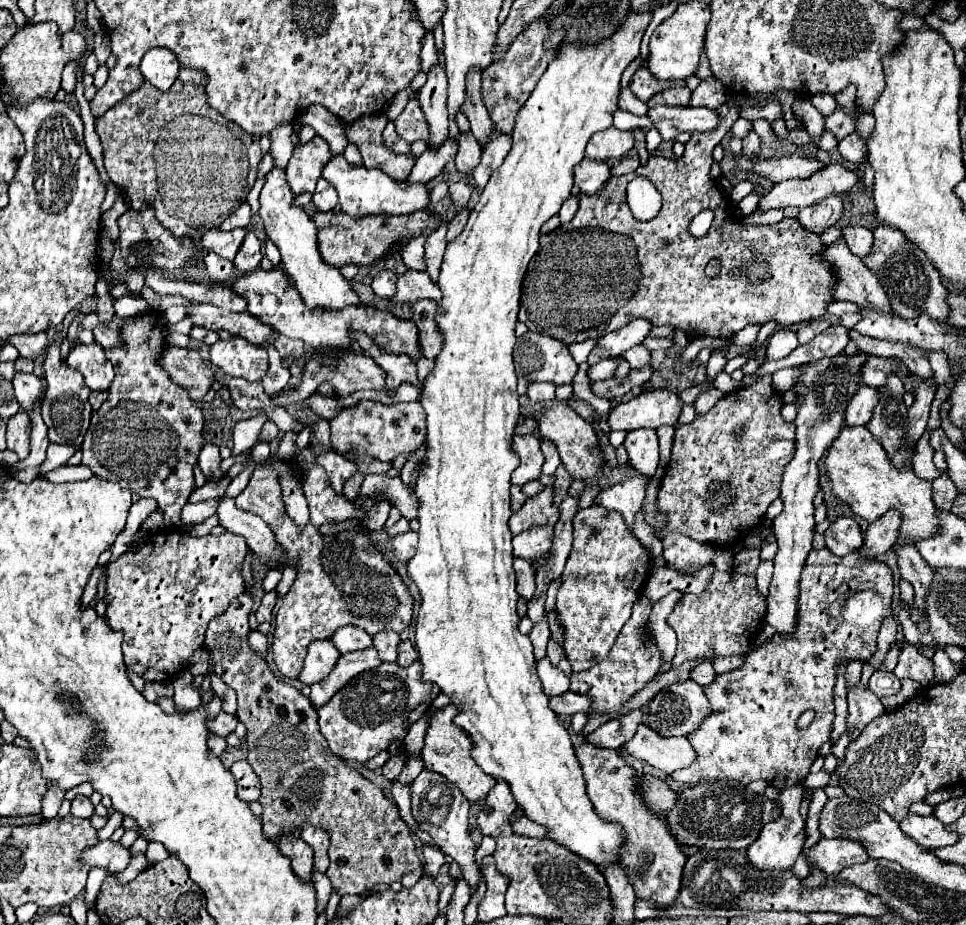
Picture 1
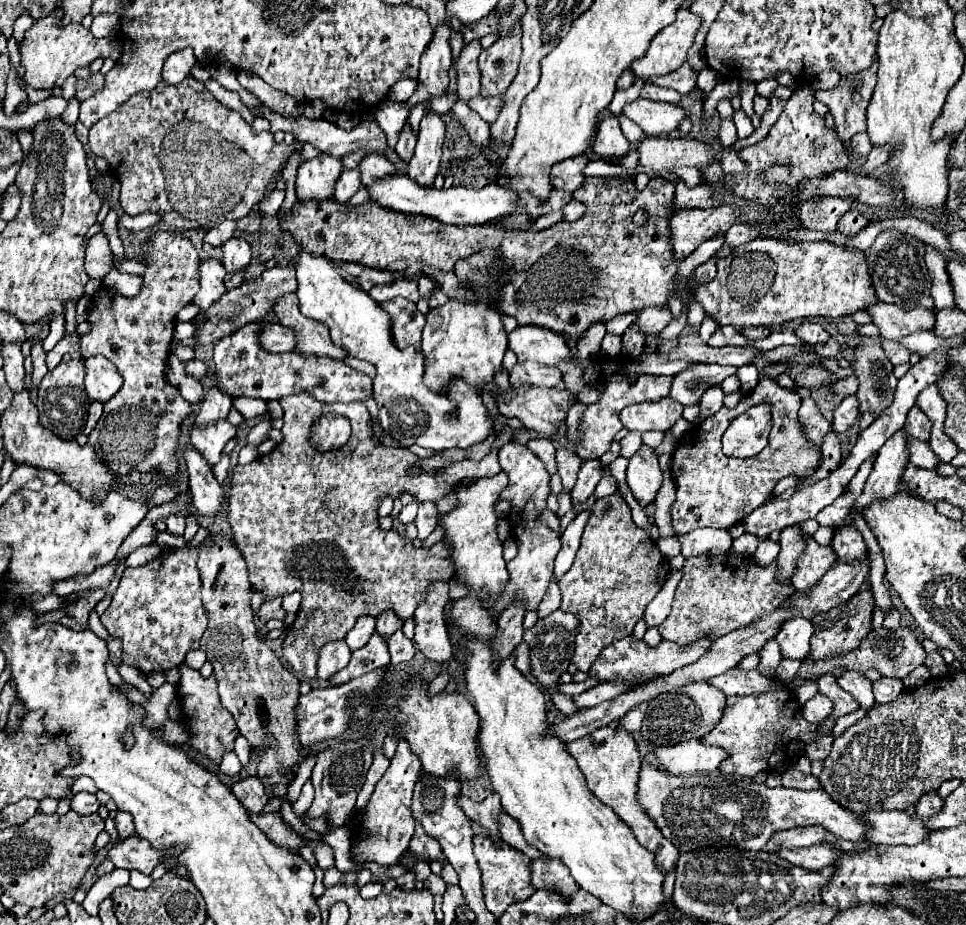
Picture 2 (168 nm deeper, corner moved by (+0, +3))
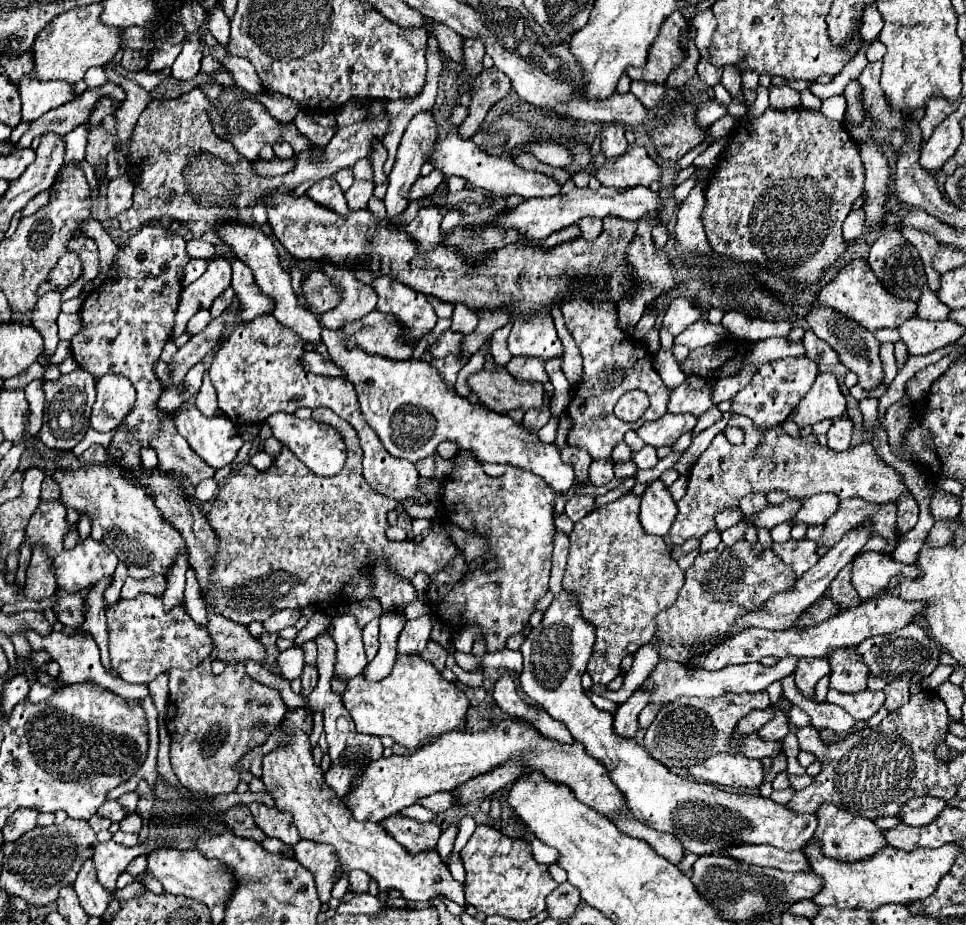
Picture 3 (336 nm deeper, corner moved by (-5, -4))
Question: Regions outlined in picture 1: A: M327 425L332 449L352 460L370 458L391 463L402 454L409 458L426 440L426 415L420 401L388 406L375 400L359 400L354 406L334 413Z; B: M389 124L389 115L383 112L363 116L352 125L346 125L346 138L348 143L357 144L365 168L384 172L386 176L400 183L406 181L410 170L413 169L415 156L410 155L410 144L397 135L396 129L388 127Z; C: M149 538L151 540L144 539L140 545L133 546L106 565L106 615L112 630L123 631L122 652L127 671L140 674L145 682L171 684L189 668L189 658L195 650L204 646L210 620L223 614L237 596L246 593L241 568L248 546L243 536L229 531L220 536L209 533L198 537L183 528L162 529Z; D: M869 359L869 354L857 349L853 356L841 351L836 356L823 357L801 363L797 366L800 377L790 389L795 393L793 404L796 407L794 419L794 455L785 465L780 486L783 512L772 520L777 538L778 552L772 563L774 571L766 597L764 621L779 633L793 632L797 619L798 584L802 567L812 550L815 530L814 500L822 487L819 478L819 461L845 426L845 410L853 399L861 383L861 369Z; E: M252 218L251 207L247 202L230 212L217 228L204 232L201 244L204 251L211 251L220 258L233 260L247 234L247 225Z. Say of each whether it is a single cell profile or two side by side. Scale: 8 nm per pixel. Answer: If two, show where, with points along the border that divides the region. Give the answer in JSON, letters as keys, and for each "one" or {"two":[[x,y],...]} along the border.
{"A":"one","B":{"two":[[388,127],[381,132],[382,142],[396,153],[409,155]]},"C":"one","D":"one","E":{"two":[[217,227],[224,230],[230,230],[239,226],[246,227]]}}

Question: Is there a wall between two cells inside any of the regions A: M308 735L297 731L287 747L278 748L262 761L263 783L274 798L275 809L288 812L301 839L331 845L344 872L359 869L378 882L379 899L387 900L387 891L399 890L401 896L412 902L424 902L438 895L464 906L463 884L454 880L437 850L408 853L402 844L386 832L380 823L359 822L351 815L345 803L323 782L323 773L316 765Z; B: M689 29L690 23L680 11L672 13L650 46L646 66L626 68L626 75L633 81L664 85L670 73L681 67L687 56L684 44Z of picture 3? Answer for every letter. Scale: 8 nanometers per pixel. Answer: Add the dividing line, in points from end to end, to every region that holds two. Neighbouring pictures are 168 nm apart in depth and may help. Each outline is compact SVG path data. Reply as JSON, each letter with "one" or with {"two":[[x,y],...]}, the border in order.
{"A":"one","B":"one"}

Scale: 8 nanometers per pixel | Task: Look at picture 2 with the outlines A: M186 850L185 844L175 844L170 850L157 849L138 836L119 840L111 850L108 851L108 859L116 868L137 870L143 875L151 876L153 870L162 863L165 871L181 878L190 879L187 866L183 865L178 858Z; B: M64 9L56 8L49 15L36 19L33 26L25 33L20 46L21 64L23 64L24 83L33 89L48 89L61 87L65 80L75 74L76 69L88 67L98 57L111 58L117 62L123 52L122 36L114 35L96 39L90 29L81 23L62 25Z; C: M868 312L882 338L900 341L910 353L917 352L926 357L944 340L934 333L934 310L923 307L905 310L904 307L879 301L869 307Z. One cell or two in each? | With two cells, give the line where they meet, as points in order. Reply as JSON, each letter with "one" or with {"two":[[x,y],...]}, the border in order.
{"A":"one","B":"one","C":{"two":[[933,330],[917,331],[905,336],[900,341]]}}

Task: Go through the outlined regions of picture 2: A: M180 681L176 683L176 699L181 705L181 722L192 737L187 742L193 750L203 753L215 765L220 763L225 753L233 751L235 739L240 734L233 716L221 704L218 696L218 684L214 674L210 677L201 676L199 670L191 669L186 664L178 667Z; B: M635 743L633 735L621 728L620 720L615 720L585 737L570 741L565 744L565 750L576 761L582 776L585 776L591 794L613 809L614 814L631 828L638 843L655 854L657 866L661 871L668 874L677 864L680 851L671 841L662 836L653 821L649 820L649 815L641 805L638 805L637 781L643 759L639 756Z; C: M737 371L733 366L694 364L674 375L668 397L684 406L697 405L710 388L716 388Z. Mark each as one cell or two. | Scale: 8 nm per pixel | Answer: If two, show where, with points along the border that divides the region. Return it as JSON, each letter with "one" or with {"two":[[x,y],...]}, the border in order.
{"A":"one","B":"one","C":"one"}

